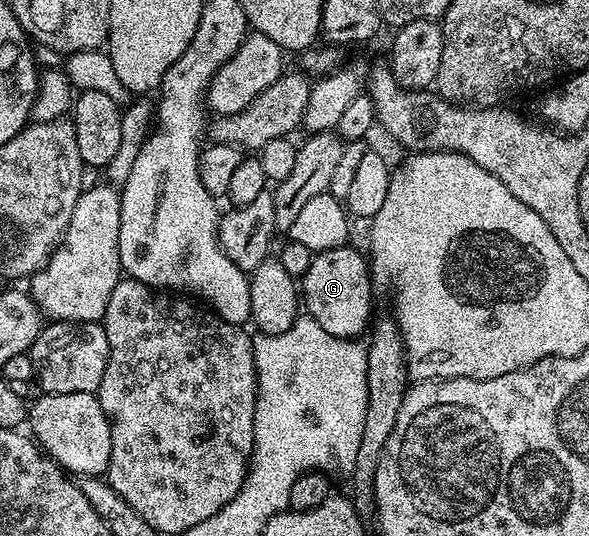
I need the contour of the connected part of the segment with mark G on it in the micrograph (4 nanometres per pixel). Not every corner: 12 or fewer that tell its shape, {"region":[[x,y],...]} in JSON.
{"region":[[345,244],[315,252],[300,301],[328,335],[371,324],[367,258]]}

